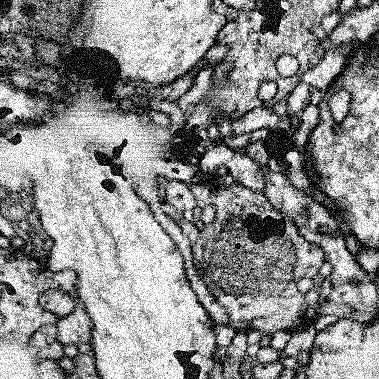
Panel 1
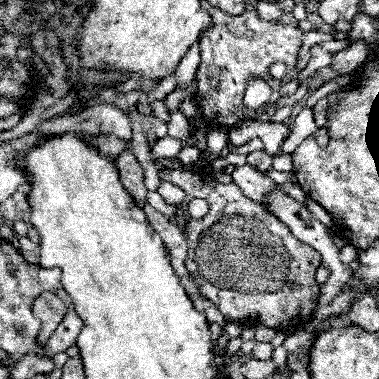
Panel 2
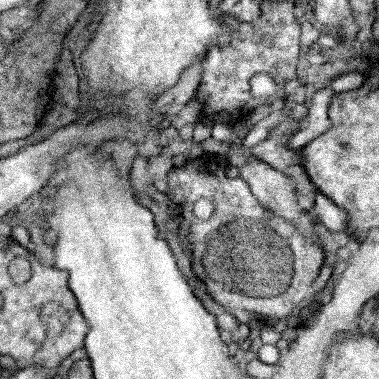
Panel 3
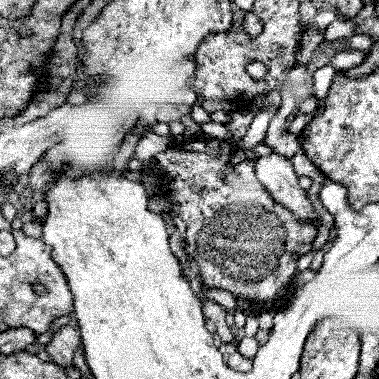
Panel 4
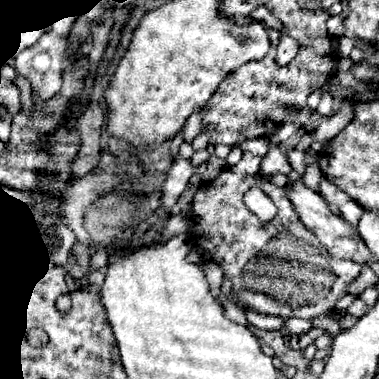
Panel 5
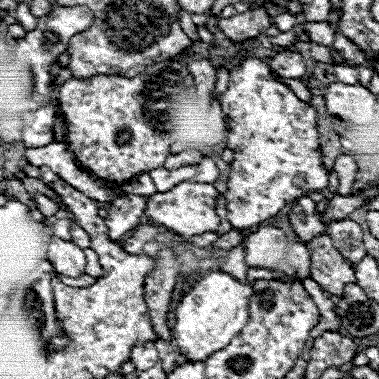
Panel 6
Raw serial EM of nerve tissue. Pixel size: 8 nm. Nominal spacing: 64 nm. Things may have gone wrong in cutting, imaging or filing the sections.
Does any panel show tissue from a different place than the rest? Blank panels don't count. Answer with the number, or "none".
6

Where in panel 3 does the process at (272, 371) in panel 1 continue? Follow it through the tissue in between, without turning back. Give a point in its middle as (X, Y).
(257, 369)

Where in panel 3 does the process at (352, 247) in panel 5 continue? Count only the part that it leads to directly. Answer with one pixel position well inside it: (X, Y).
(275, 189)

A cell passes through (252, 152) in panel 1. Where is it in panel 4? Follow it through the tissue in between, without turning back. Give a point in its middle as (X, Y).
(278, 137)

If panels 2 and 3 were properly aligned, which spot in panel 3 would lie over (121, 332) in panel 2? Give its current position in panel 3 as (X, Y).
(132, 330)

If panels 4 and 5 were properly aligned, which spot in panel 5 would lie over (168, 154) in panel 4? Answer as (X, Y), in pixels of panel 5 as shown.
(205, 193)

